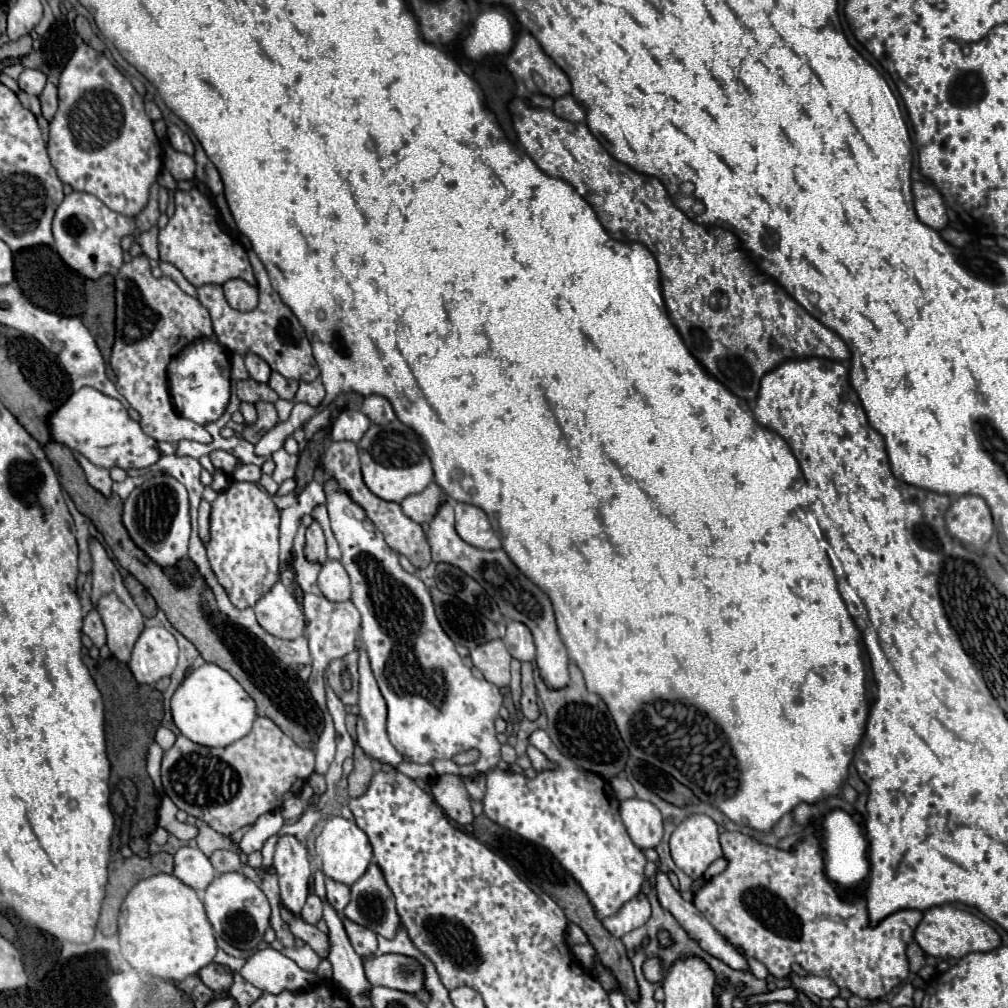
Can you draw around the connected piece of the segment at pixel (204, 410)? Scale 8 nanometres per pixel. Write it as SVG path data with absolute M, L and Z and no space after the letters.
M201 338L197 342L191 342L177 358L173 358L173 362L169 362L169 370L167 370L169 394L177 414L203 426L219 420L227 410L229 396L231 396L229 370L231 370L229 354L219 342L211 338Z

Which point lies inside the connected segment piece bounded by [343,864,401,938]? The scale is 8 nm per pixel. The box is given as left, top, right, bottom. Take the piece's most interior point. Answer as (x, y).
(372, 906)

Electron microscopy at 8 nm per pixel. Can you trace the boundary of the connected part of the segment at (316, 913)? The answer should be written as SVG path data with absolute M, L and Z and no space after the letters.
M309 894L307 902L305 902L303 910L301 910L301 916L309 924L317 924L321 920L321 900L315 894Z

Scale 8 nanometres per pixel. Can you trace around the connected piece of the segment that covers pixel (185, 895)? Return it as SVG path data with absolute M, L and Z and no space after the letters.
M171 874L141 880L127 894L119 914L119 940L125 960L151 976L181 982L213 962L217 942L199 894Z

